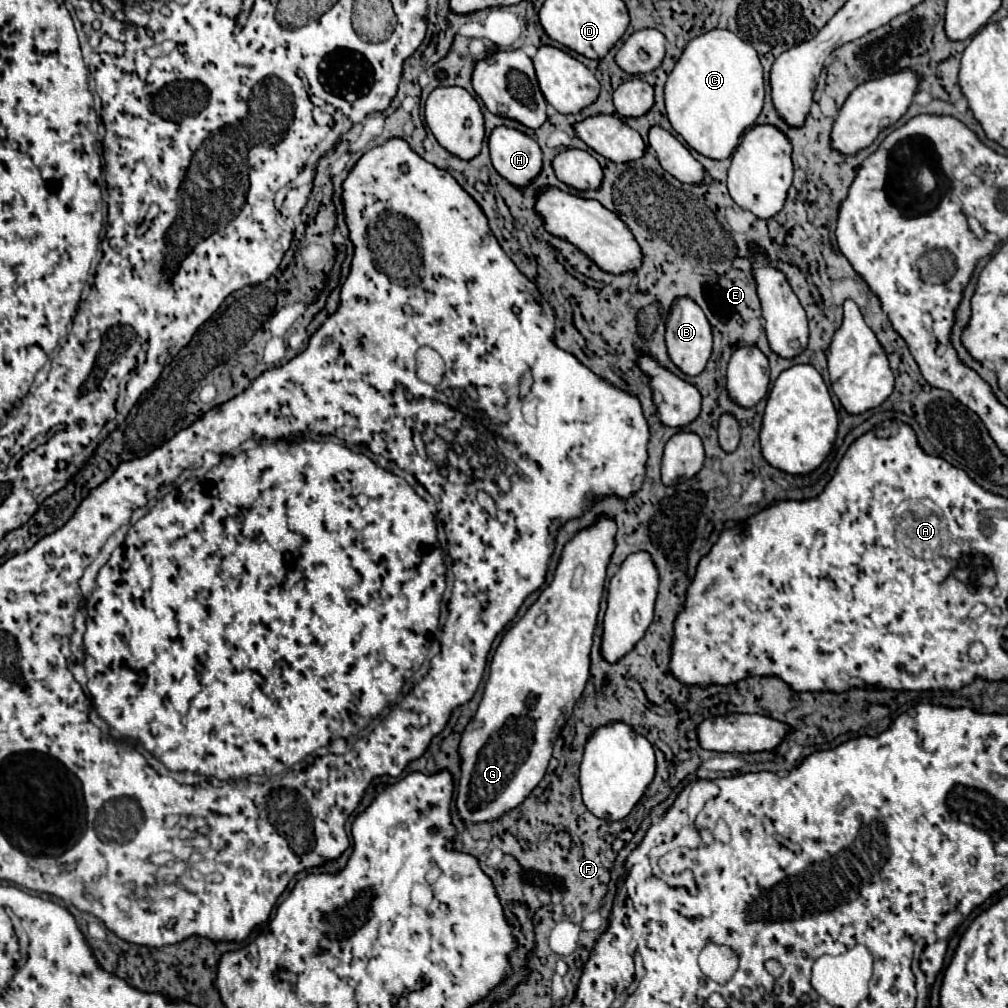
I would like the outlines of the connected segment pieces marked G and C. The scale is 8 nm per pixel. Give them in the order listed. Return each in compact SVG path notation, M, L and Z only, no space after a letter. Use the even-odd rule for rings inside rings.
M600 519L594 527L580 531L570 543L566 543L552 583L540 593L538 601L526 611L526 615L502 637L490 663L484 697L476 715L466 725L458 747L462 775L458 781L456 811L464 823L474 825L498 821L504 813L522 805L532 789L542 781L552 757L554 741L588 681L592 635L604 589L606 565L610 561L610 553L614 551L614 533L614 521Z
M728 29L694 37L666 81L666 111L678 135L700 155L726 159L764 105L764 69L756 49Z

